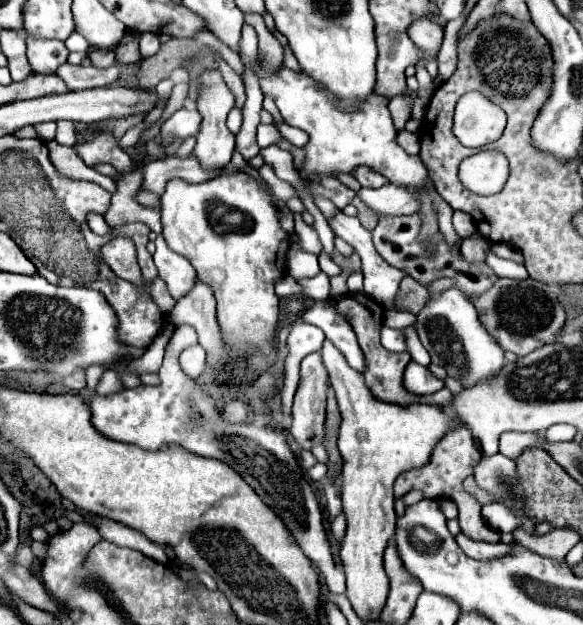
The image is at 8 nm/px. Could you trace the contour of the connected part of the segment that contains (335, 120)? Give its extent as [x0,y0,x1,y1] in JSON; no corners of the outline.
[256,62,438,240]

